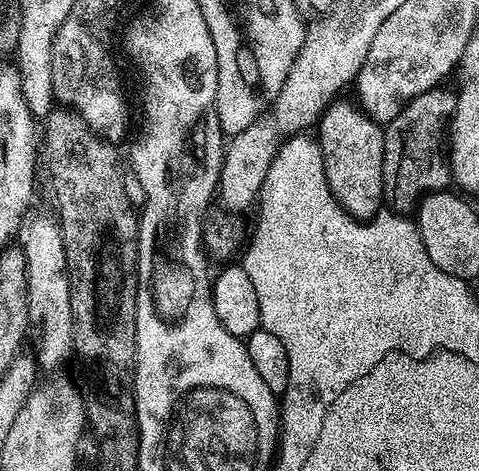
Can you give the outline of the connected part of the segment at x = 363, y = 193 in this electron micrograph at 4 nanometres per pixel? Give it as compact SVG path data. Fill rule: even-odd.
M337 99L320 115L318 144L324 160L326 183L332 197L347 213L358 221L367 222L381 212L384 205L382 159L384 158L384 131L371 121L363 109L344 99Z

